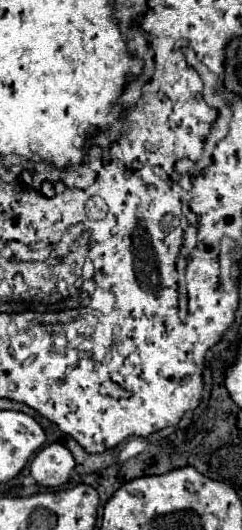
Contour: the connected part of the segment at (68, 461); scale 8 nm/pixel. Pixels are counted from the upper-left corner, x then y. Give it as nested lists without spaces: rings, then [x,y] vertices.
[[[54,442],[54,444],[48,444],[46,448],[42,448],[34,456],[34,460],[30,464],[30,474],[38,486],[58,488],[68,482],[74,464],[76,462],[74,462],[72,452],[64,444]]]

